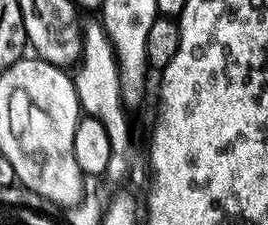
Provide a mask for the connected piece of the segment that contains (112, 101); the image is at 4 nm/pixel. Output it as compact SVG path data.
M100 21L85 22L80 33L80 59L75 66L77 74L72 75L73 87L82 111L88 117L99 120L99 124L103 124L103 128L107 128L107 136L111 140L108 177L125 178L129 174L129 161L133 158L133 142L129 139L129 118L125 115L124 108L121 107L123 99L121 81L117 71L117 58L113 54L113 46Z

